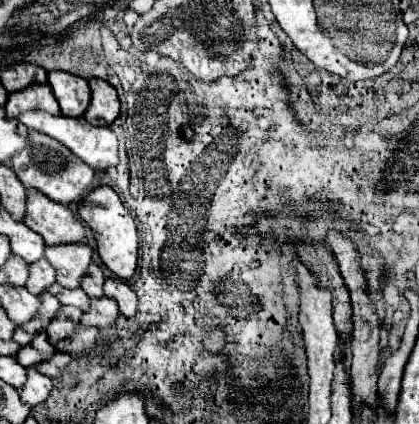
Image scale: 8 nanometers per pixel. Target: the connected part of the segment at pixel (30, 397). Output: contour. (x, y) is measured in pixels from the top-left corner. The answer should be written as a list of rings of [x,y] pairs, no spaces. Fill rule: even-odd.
[[[35,366],[27,368],[27,382],[23,384],[23,388],[19,388],[19,396],[21,402],[29,404],[29,406],[37,406],[43,400],[47,400],[49,392],[51,392],[51,378],[43,376],[37,372]]]

